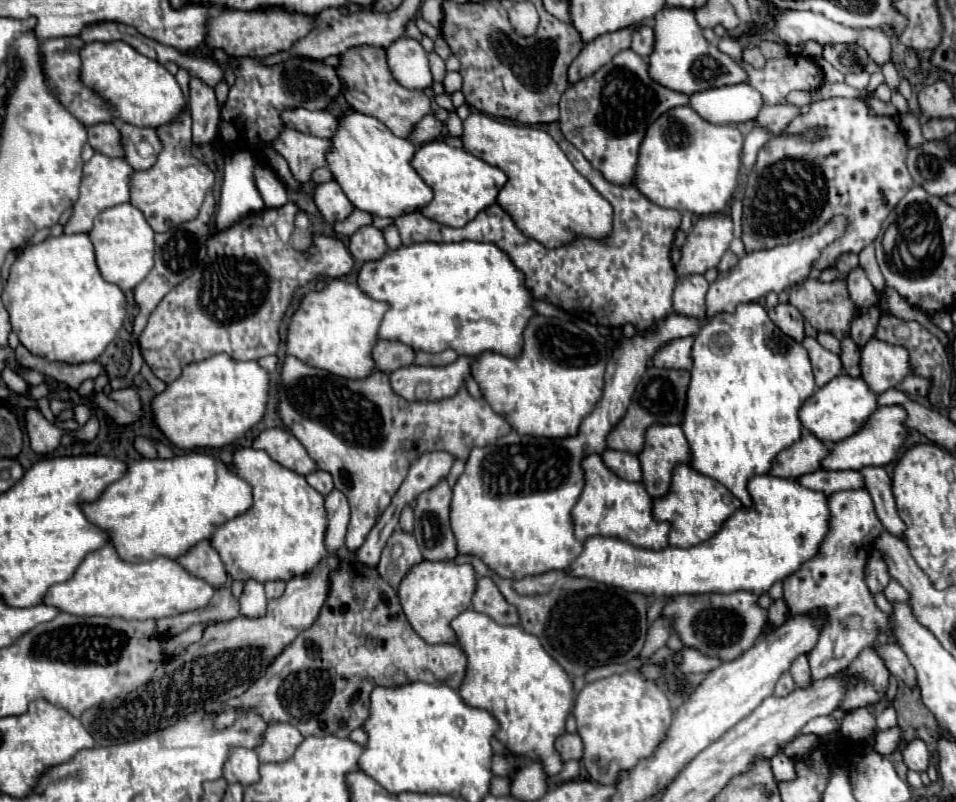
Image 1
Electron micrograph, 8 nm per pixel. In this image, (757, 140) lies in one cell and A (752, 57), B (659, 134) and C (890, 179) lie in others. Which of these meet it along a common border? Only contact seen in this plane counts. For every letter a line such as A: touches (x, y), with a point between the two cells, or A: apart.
A: apart
B: touches (741, 151)
C: touches (758, 151)

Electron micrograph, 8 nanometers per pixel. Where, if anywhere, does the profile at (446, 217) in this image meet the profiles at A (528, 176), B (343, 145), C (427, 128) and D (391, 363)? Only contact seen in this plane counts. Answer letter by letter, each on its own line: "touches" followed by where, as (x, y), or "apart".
A: touches (492, 166)
B: touches (421, 178)
C: touches (428, 141)
D: apart

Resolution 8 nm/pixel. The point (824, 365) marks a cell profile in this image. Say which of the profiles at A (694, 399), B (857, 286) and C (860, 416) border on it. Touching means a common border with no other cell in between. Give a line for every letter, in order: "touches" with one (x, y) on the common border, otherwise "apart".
A: touches (810, 363)
B: apart
C: touches (828, 381)

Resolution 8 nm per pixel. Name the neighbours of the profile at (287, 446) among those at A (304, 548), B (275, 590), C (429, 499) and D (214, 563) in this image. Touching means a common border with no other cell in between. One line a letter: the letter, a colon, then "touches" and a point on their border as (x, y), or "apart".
A: touches (276, 460)
B: apart
C: apart
D: apart

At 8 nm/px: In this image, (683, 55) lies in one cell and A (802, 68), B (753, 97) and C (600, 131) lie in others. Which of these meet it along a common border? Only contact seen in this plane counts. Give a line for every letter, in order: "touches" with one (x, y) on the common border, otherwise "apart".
A: touches (744, 70)
B: touches (718, 86)
C: touches (662, 84)

